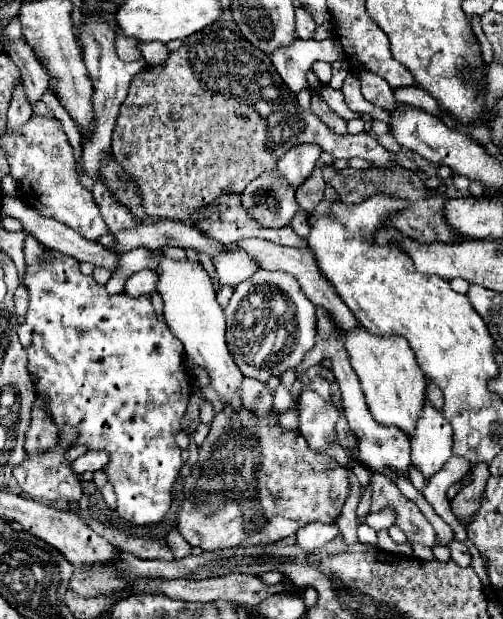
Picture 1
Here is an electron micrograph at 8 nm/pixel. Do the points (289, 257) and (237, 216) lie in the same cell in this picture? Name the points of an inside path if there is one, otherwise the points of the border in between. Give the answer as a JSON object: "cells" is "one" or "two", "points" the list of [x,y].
{"cells":"two","points":[[235,247],[238,242],[245,241],[248,238],[261,238],[277,245],[292,248],[307,247]]}

